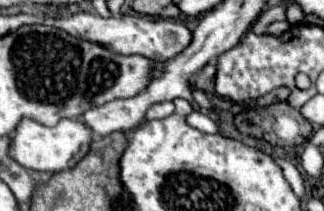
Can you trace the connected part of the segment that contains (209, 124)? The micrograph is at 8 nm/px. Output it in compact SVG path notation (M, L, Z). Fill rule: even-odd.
M192 111L190 115L186 115L186 123L190 127L196 127L202 133L218 133L216 123L208 115L204 115L202 111Z

